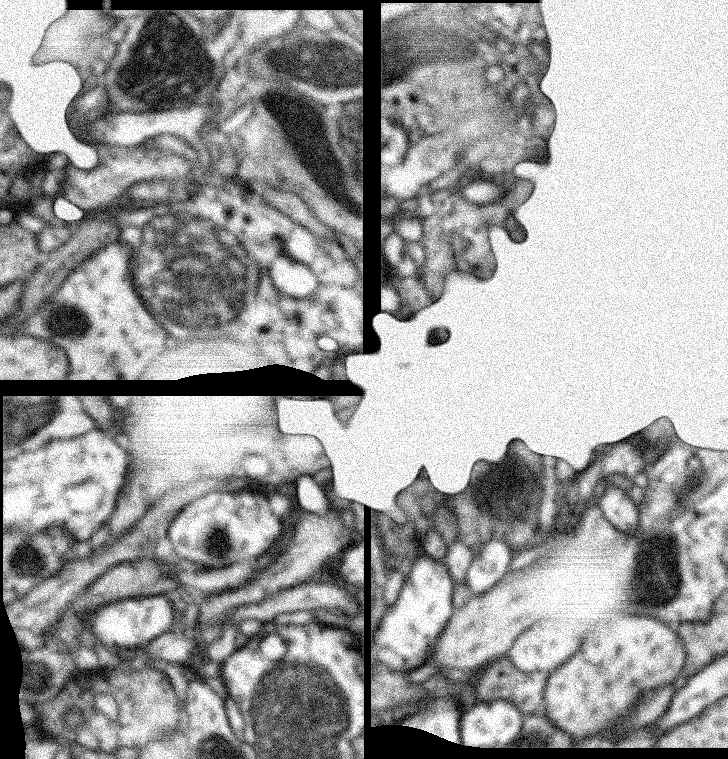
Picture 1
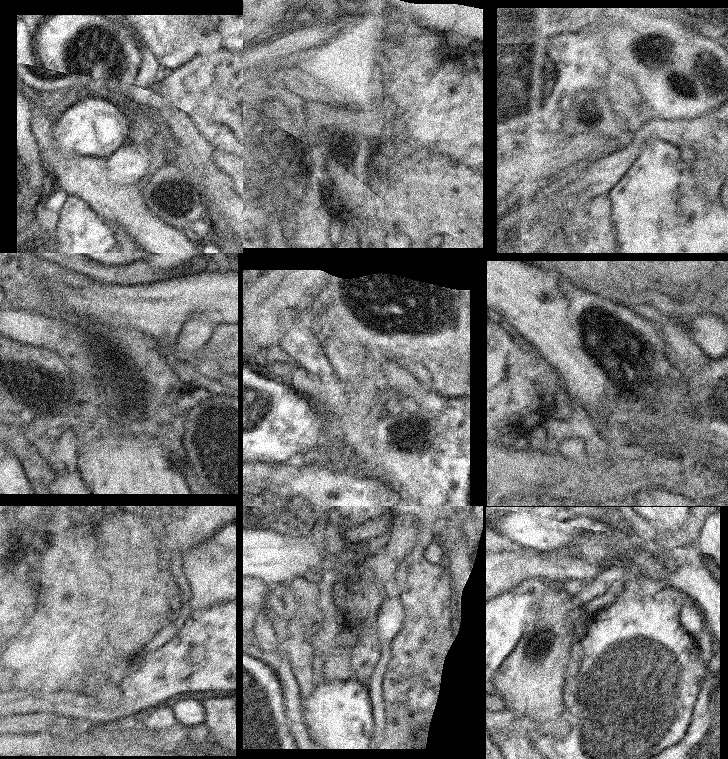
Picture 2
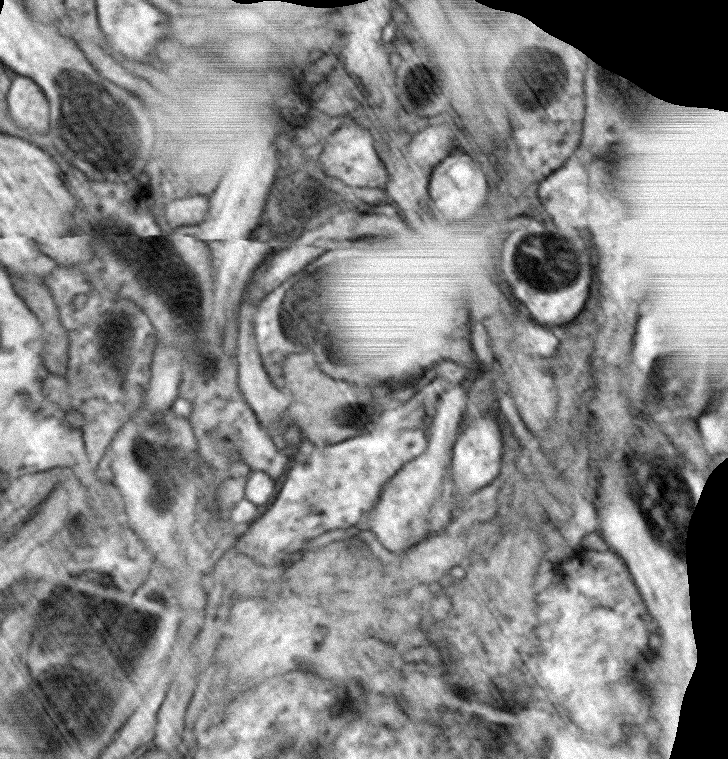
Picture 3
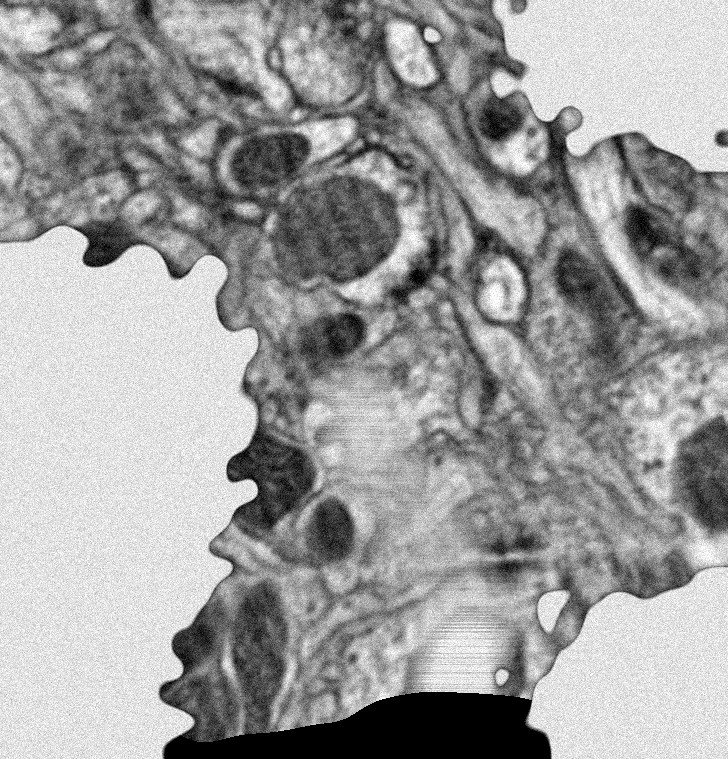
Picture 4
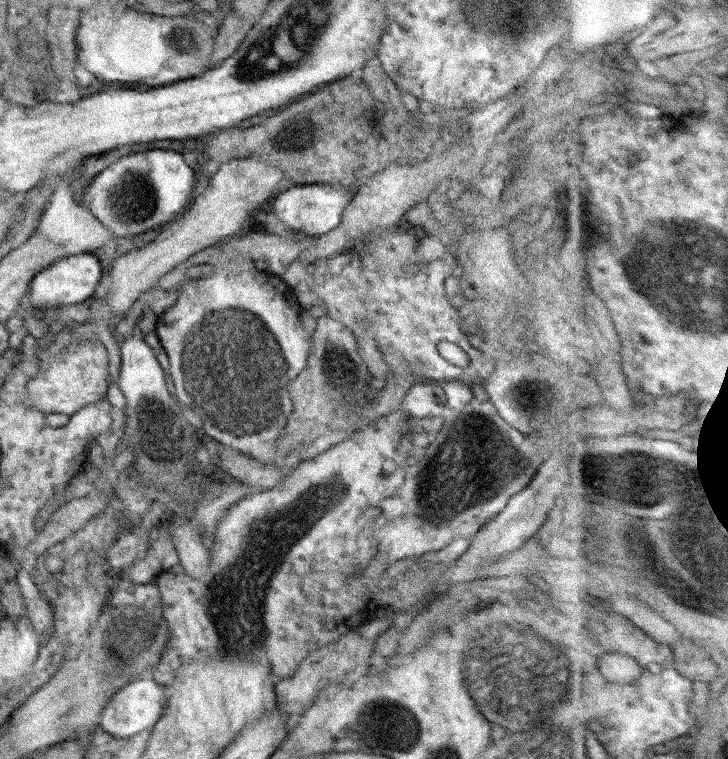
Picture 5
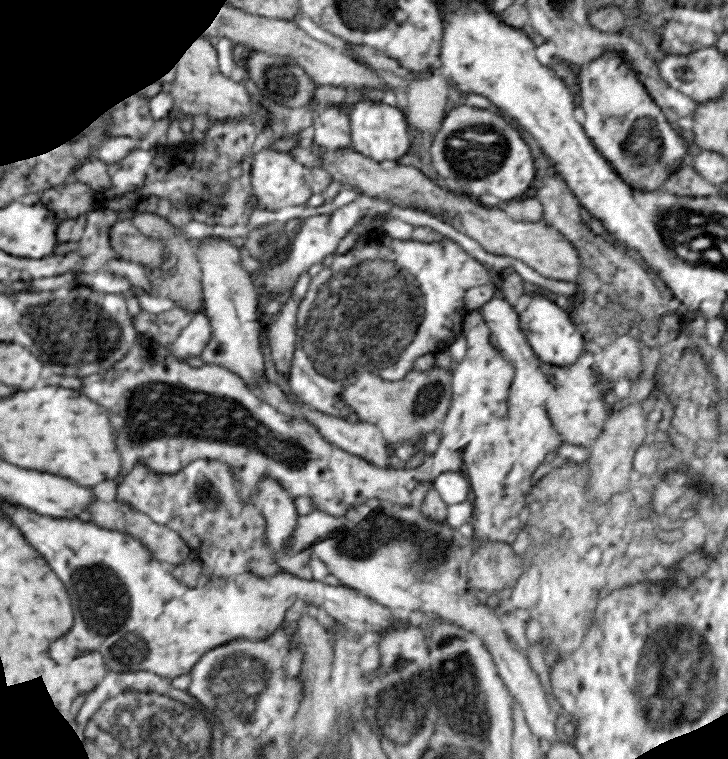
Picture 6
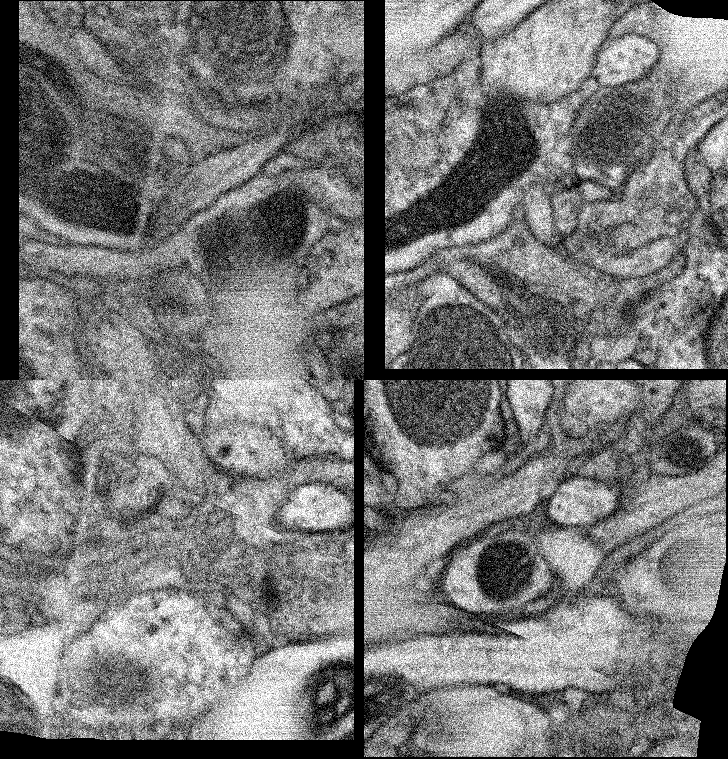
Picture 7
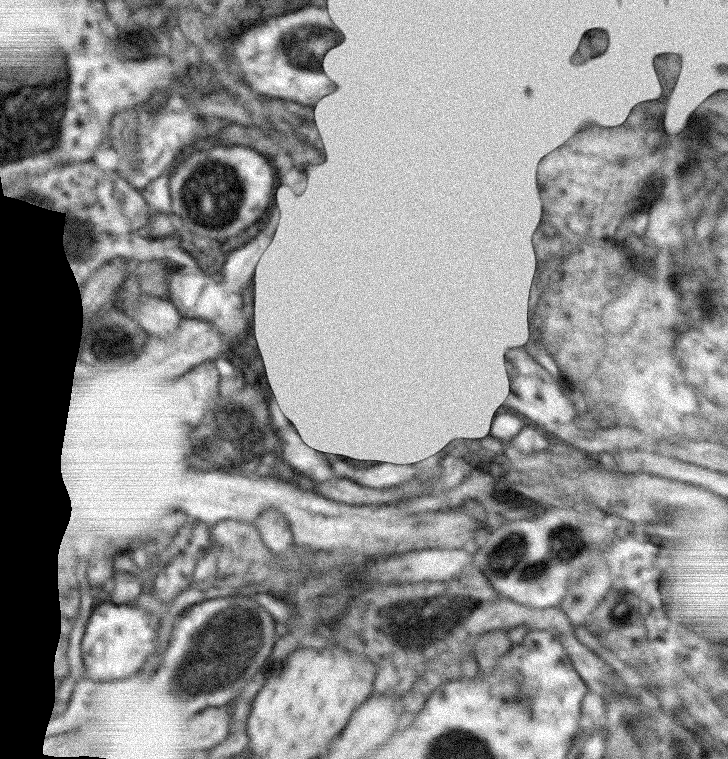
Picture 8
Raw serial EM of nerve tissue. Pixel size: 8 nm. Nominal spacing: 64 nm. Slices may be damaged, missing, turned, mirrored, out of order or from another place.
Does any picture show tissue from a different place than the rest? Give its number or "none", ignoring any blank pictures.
none

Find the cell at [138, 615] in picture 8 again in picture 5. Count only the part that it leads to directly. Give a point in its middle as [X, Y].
[11, 651]

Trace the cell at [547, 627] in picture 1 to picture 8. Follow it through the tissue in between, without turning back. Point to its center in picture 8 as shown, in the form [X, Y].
[208, 728]

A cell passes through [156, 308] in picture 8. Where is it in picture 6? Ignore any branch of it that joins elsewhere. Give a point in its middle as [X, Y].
[331, 129]

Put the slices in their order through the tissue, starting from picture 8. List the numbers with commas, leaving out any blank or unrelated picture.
8, 2, 3, 6, 7, 5, 4, 1

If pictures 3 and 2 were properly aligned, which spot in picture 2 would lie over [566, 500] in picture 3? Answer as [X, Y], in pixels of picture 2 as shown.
[590, 450]

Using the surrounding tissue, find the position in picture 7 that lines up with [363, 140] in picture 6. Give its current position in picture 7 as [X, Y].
[581, 486]

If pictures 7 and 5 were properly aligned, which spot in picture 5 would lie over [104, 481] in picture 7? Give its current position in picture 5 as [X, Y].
[560, 199]

